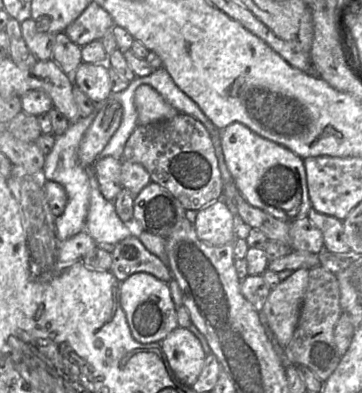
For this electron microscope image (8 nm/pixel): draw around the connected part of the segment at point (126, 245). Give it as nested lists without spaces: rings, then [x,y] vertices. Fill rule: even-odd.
[[[129,236],[109,249],[112,256],[110,272],[119,282],[138,272],[151,274],[166,283],[172,280],[169,267],[149,252],[137,236]]]

